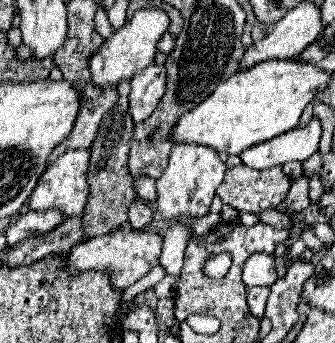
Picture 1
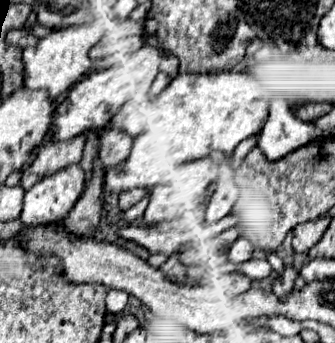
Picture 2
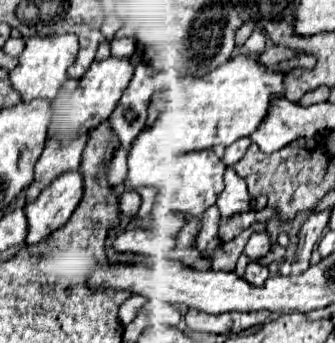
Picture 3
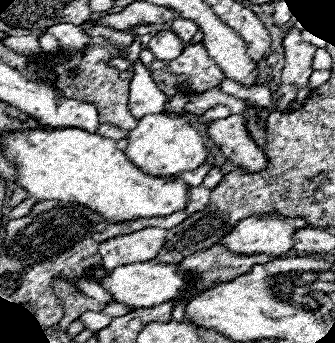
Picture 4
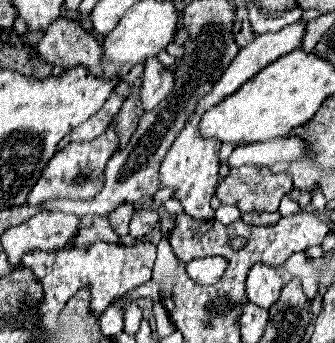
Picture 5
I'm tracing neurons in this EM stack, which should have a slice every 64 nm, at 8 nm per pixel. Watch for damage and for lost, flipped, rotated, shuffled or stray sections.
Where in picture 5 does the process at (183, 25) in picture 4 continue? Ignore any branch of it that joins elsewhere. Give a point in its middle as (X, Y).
(253, 323)

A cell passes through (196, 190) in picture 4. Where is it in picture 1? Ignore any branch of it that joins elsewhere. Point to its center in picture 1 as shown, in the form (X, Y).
(146, 188)

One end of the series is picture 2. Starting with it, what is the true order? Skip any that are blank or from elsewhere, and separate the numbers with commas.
2, 3, 4, 1, 5

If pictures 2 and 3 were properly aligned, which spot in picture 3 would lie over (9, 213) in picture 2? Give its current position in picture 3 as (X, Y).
(11, 234)

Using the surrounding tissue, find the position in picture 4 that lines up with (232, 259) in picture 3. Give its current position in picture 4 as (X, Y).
(189, 58)

